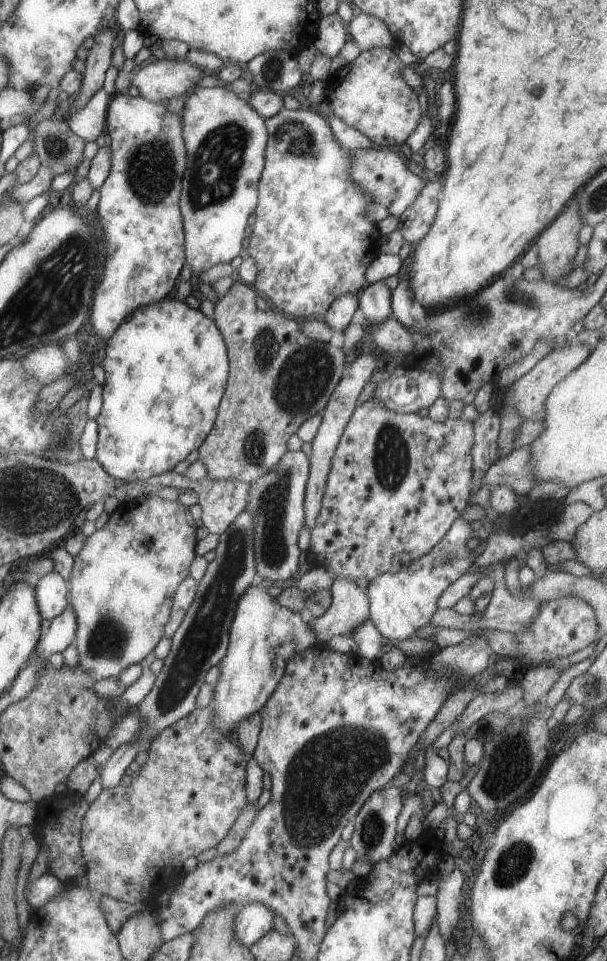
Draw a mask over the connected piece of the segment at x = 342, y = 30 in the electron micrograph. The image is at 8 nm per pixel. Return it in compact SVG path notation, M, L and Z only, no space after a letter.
M338 13L321 16L316 26L316 37L313 46L319 53L333 59L338 55L346 40L349 39L347 24Z

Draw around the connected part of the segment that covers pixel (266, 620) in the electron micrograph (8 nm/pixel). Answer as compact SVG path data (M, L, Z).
M252 584L238 599L233 621L229 628L229 645L220 664L219 681L215 690L215 715L213 723L225 735L237 724L258 713L266 704L275 686L280 682L285 666L294 654L318 645L314 631L308 626L308 615L291 611L282 606L276 598L260 584Z

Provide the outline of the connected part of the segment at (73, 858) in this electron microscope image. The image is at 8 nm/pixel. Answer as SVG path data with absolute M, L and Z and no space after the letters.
M72 791L54 793L37 803L37 815L32 825L40 849L46 850L47 872L52 873L65 885L77 883L87 886L87 864L81 849L81 826L91 804L84 795Z

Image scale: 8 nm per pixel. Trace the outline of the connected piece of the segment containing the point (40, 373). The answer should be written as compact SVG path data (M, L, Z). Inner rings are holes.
M60 344L43 345L23 354L23 363L39 380L41 386L49 385L63 376L68 366Z

